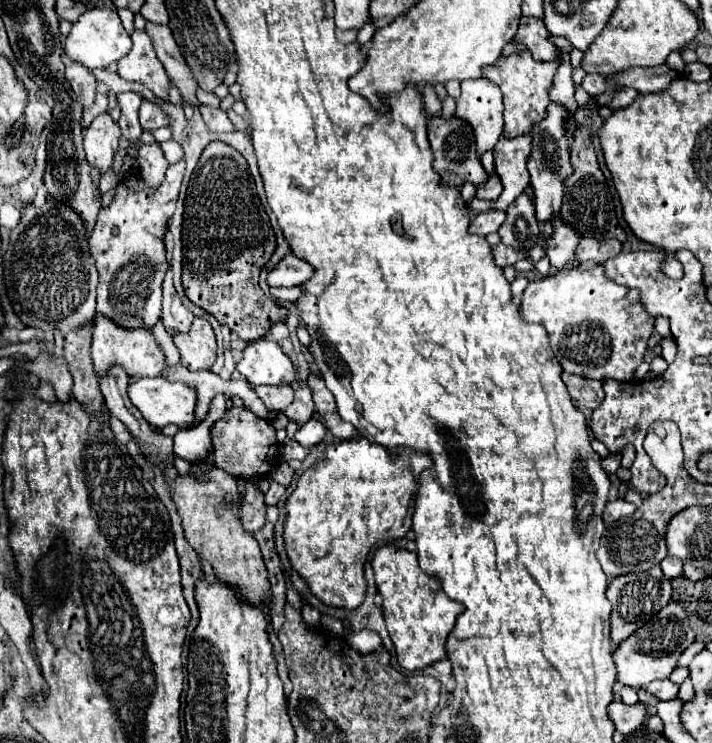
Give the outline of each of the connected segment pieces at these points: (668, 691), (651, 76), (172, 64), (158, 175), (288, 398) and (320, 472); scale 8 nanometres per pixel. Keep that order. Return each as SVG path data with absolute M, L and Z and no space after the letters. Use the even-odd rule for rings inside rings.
M670 679L654 681L646 687L650 693L654 693L658 699L676 699L678 695L678 685L674 685Z
M668 65L650 67L650 69L628 69L620 77L616 77L616 85L634 87L638 93L662 93L668 89L668 85L674 79L674 71Z
M146 21L144 31L150 35L150 39L154 43L154 49L156 49L156 55L162 61L170 81L180 89L180 95L186 101L190 101L192 105L200 105L196 95L194 95L198 85L196 85L196 81L194 81L194 77L190 73L190 67L186 65L186 61L184 61L178 45L176 45L172 33L170 33L170 27Z
M140 145L138 147L138 165L142 169L144 181L150 187L158 187L168 169L168 161L164 159L160 145Z
M264 385L264 387L256 387L256 393L264 401L268 411L276 411L276 413L286 409L294 399L294 391L290 385L282 385L282 387Z
M364 437L330 443L326 455L328 461L318 461L300 475L296 489L286 501L288 521L284 525L284 541L292 567L304 577L312 593L322 603L356 609L366 595L366 581L362 579L366 555L372 545L378 543L378 539L400 539L410 531L420 473L432 465L432 457L430 453L416 449L396 449L390 453L388 449L382 449L382 445L372 445Z

